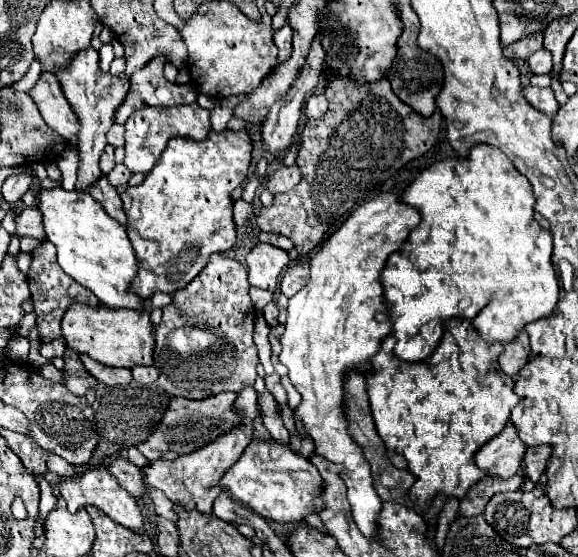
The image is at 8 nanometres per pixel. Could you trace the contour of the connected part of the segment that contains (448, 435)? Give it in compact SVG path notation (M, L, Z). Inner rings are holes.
M448 319L448 323L444 323L444 335L438 347L420 363L398 359L392 353L394 345L396 337L392 333L382 339L380 351L370 361L366 389L378 435L384 439L388 451L402 453L408 459L408 469L412 475L416 475L412 499L424 499L424 503L420 503L420 509L424 511L432 505L438 493L462 499L468 493L468 487L484 477L484 471L474 465L474 453L480 445L496 437L506 427L510 411L518 403L518 395L514 393L512 377L508 379L498 365L502 345L484 341L468 319Z

